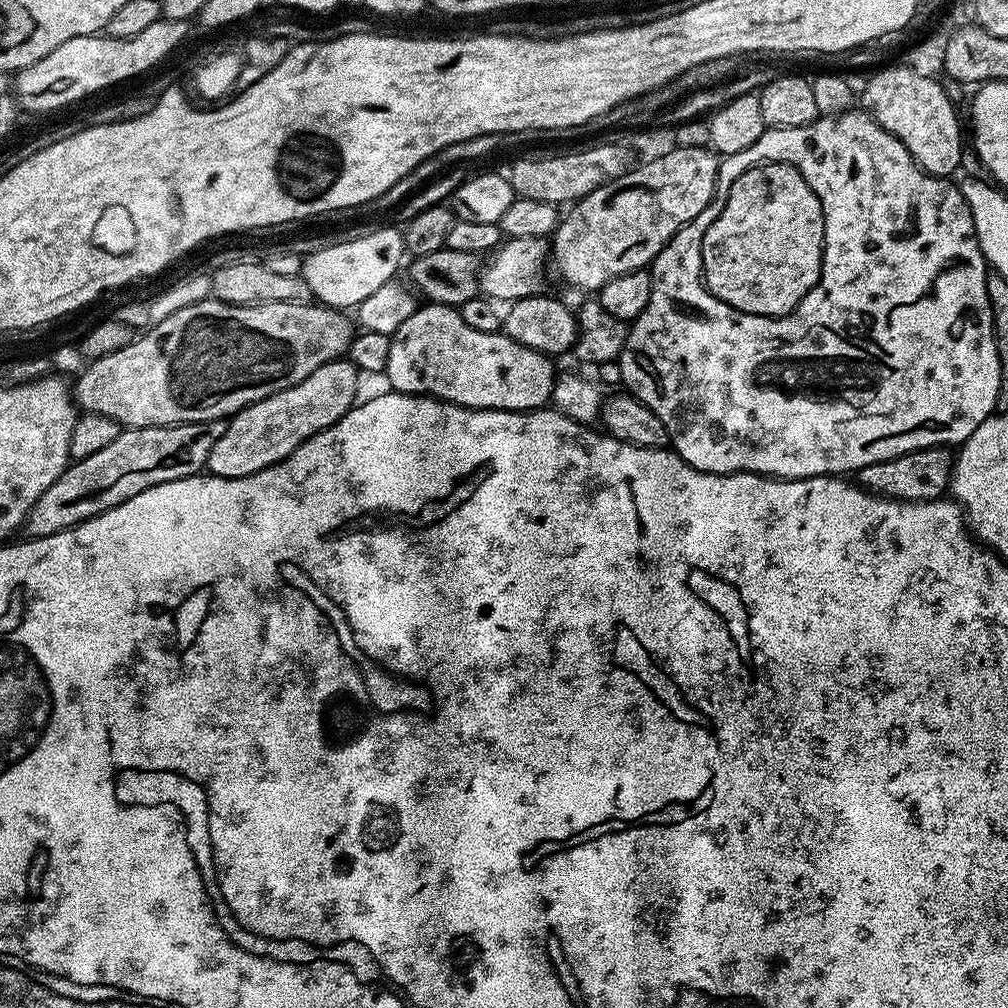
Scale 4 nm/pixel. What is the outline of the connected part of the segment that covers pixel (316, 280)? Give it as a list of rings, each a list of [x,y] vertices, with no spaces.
[[[376,228],[350,242],[339,243],[338,245],[326,246],[325,249],[310,253],[303,257],[302,275],[306,286],[310,286],[313,297],[319,303],[341,310],[355,309],[361,304],[378,286],[393,279],[396,272],[405,263],[406,245],[404,233],[396,228]]]

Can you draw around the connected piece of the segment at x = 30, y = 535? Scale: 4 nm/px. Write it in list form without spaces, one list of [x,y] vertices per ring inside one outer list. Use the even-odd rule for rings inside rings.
[[[222,419],[189,424],[159,424],[149,428],[125,427],[118,434],[118,438],[114,438],[110,446],[102,446],[98,454],[90,454],[86,458],[69,463],[63,474],[54,482],[54,486],[49,486],[42,494],[42,498],[38,498],[38,502],[34,502],[34,506],[28,511],[22,525],[23,535],[29,540],[37,540],[50,534],[58,534],[62,530],[73,528],[90,518],[109,512],[114,506],[134,498],[134,494],[150,490],[150,486],[203,473],[210,458],[210,450],[214,450],[218,438],[226,434],[227,425],[228,420]]]

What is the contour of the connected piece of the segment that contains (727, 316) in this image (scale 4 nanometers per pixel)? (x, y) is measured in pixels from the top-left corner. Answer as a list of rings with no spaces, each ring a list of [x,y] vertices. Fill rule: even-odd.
[[[849,110],[836,116],[819,115],[806,126],[765,127],[758,142],[746,146],[746,150],[738,150],[738,154],[721,159],[716,175],[715,198],[704,207],[702,214],[698,214],[698,218],[682,225],[672,235],[667,246],[652,259],[650,302],[646,302],[646,310],[642,310],[640,317],[631,321],[618,361],[620,376],[628,387],[625,389],[647,408],[654,410],[658,418],[662,418],[662,426],[666,426],[671,447],[688,465],[714,474],[757,472],[760,476],[779,476],[782,480],[855,474],[874,462],[893,460],[914,450],[959,446],[970,438],[970,434],[974,434],[974,430],[978,430],[987,416],[996,412],[1000,359],[996,349],[996,330],[992,327],[992,303],[988,297],[990,269],[976,237],[970,206],[960,192],[959,183],[952,182],[943,176],[931,176],[923,172],[914,162],[910,150],[906,150],[906,146],[902,146],[894,134],[887,132],[873,116],[863,110]],[[768,162],[789,163],[796,167],[821,200],[825,218],[820,280],[801,298],[800,304],[791,313],[778,317],[743,313],[720,301],[705,287],[700,263],[703,235],[723,210],[728,188],[740,174]]]

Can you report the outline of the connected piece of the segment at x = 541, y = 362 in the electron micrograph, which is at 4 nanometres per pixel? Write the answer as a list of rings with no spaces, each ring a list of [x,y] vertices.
[[[425,303],[423,306],[417,307],[416,312],[410,314],[410,318],[406,318],[406,322],[402,322],[402,326],[398,326],[398,330],[393,332],[391,337],[390,362],[388,363],[386,379],[392,383],[389,385],[397,392],[410,392],[413,396],[434,396],[437,400],[448,400],[451,404],[457,404],[463,408],[506,410],[507,412],[531,412],[545,407],[552,399],[552,391],[555,390],[558,377],[558,369],[556,370],[555,366],[552,365],[555,364],[553,357],[546,355],[545,352],[534,350],[530,346],[522,346],[518,342],[514,342],[504,335],[503,331],[483,332],[482,330],[474,330],[474,326],[466,326],[466,322],[462,322],[462,314],[459,307],[450,304]]]

